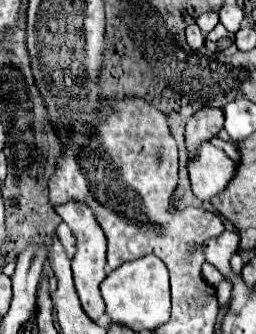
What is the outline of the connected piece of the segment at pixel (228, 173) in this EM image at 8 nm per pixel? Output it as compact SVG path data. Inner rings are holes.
M205 141L201 145L199 157L189 161L189 179L193 193L201 201L209 201L227 187L227 183L235 175L235 167L235 161L231 161L221 149Z

